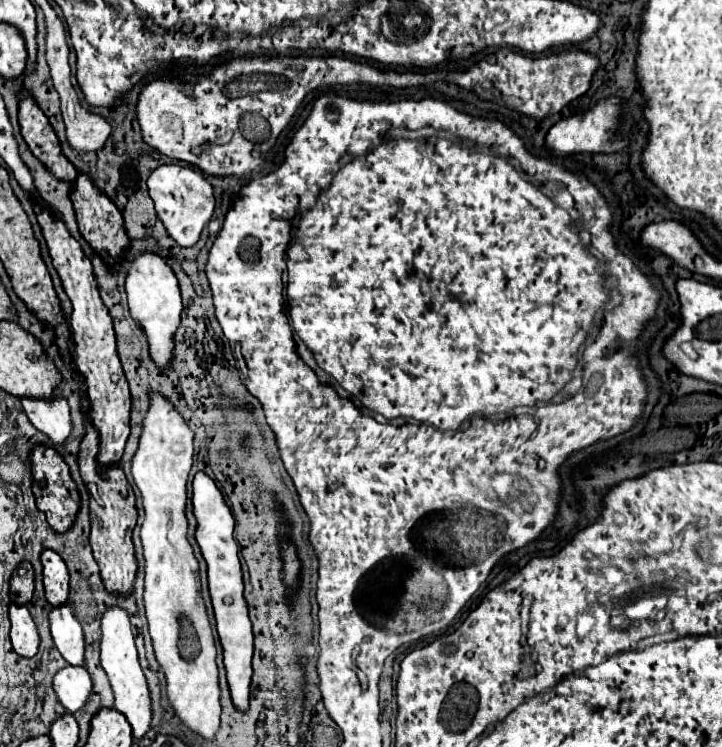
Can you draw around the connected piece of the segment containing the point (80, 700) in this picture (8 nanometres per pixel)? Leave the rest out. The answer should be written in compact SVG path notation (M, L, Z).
M64 667L60 669L60 673L56 673L54 677L54 689L56 689L56 695L60 699L60 703L70 711L80 711L90 693L92 693L92 679L90 679L90 673L86 669L80 669L80 667Z

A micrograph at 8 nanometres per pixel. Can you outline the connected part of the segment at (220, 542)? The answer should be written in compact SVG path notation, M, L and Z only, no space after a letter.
M204 471L194 477L194 515L198 521L196 541L202 549L202 555L208 565L208 585L214 605L214 615L218 623L218 635L224 649L224 665L228 673L228 685L232 701L240 711L248 709L250 697L250 677L252 677L252 623L248 617L248 605L244 599L242 587L242 569L238 559L238 543L234 541L234 515L216 481Z

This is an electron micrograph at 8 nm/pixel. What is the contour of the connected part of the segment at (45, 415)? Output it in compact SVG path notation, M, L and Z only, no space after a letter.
M60 397L60 401L52 401L52 405L48 405L48 401L22 399L22 407L30 423L48 435L56 449L62 449L72 433L72 419L66 399Z

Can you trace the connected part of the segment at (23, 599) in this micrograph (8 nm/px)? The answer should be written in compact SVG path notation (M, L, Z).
M22 561L10 579L10 597L16 605L26 605L34 593L34 569L28 561Z

